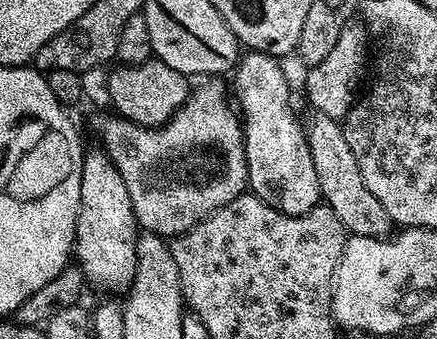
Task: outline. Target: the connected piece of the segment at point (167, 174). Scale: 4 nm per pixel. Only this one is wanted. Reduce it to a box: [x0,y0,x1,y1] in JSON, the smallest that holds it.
[94,78,248,238]

